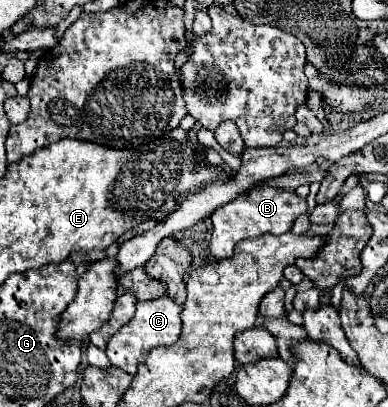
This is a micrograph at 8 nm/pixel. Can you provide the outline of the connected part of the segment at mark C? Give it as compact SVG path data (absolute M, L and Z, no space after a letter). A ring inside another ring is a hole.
M160 296L156 300L136 302L134 318L126 326L122 326L118 330L118 334L114 334L114 338L110 338L110 342L108 342L106 356L110 358L110 364L122 368L124 372L136 374L136 364L146 358L150 348L170 346L170 344L174 344L178 340L178 336L182 332L180 330L182 328L180 312L182 312L182 306L174 304L174 300L168 298L168 296Z

